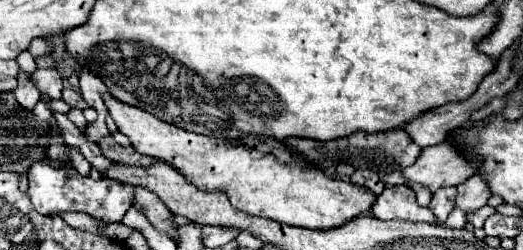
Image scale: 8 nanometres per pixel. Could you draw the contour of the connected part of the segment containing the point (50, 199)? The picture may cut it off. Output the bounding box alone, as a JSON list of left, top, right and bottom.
[27,162,135,222]

